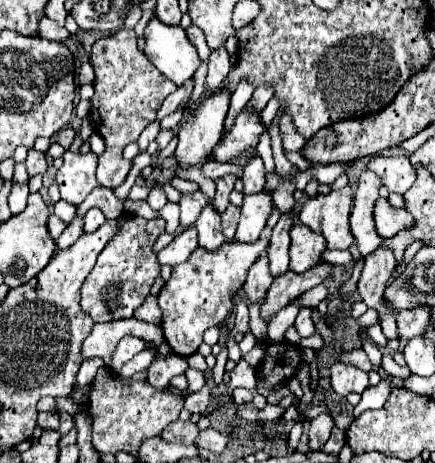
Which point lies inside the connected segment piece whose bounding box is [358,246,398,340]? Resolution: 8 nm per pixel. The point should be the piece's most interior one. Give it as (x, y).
(378, 268)

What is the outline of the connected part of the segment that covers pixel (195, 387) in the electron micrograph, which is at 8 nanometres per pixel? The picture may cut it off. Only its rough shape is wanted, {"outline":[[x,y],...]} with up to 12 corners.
{"outline":[[188,367],[187,394],[199,391],[205,385],[202,371]]}

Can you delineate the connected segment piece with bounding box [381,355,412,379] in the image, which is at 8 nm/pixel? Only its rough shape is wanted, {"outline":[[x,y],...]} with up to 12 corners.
{"outline":[[383,355],[381,367],[394,377],[405,379],[412,373],[398,365],[391,355]]}

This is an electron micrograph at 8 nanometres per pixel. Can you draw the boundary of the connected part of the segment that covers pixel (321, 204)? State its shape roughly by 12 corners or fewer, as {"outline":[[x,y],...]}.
{"outline":[[352,188],[308,198],[300,222],[326,238],[350,248]]}

